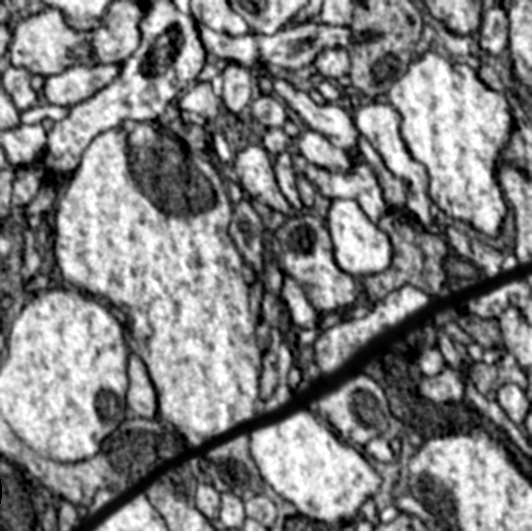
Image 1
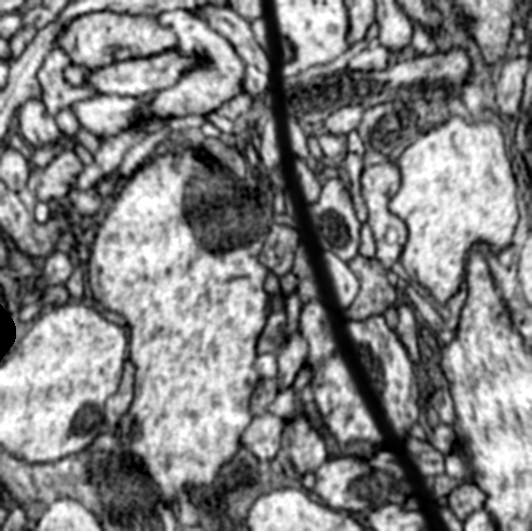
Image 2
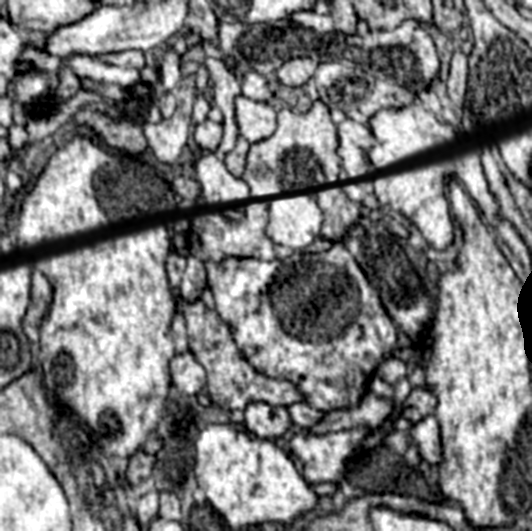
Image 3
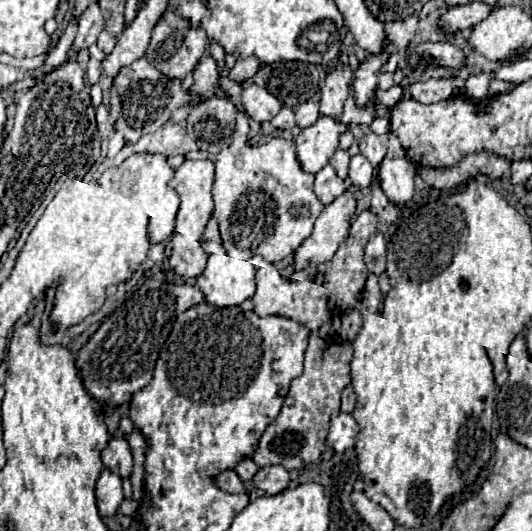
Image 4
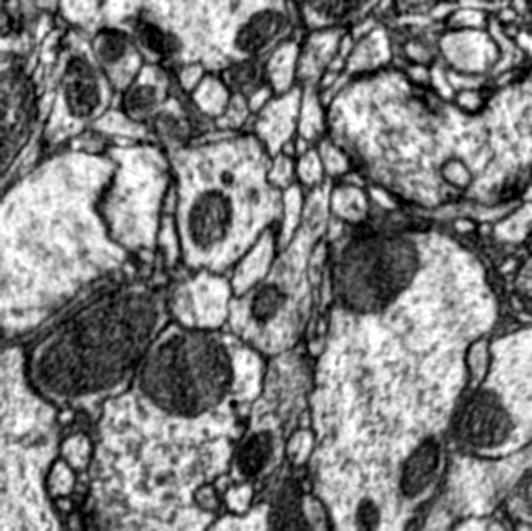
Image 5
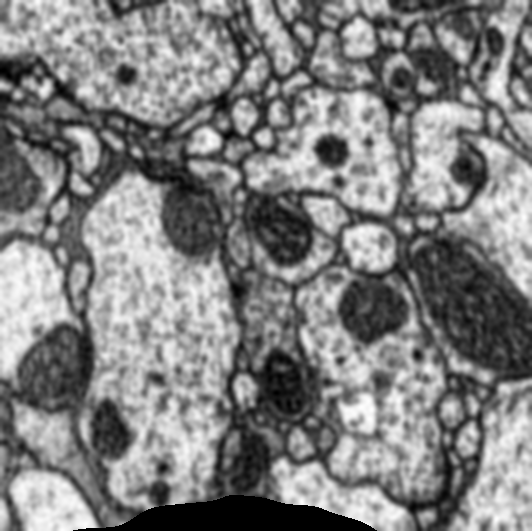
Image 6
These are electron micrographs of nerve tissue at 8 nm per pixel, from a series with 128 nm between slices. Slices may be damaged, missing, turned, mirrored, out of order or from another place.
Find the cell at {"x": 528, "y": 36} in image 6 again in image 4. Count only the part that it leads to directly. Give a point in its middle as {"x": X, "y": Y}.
{"x": 132, "y": 45}

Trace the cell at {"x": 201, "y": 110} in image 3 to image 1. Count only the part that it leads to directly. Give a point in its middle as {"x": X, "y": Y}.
{"x": 266, "y": 109}

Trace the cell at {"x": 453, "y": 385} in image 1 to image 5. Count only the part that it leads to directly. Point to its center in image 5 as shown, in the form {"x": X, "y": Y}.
{"x": 274, "y": 416}

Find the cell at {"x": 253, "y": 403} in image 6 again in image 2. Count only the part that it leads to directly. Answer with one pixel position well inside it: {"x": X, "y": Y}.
{"x": 263, "y": 434}

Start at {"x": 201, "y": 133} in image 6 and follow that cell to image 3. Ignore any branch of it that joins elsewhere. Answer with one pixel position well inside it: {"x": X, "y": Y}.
{"x": 168, "y": 139}

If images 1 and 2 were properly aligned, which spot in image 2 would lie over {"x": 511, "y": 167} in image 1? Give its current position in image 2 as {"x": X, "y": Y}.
{"x": 484, "y": 236}

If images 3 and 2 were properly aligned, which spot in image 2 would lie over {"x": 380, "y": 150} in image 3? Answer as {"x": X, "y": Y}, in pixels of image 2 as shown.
{"x": 417, "y": 194}

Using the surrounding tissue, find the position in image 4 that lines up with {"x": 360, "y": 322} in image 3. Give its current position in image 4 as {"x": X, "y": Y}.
{"x": 167, "y": 383}

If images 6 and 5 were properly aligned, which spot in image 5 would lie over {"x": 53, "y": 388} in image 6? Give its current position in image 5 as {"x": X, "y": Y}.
{"x": 480, "y": 447}

